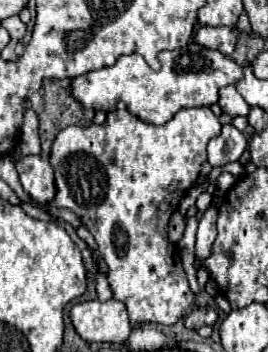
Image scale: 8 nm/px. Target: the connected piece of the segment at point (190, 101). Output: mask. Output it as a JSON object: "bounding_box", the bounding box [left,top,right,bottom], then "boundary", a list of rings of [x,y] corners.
{"bounding_box":[72,40,244,124],"boundary":[[[194,40],[186,48],[166,50],[158,58],[160,58],[162,66],[160,66],[158,72],[154,72],[154,70],[150,70],[150,66],[146,64],[146,60],[140,54],[120,56],[114,66],[100,68],[100,70],[94,70],[94,72],[88,72],[88,74],[82,74],[82,76],[74,78],[74,82],[72,82],[72,96],[82,106],[94,108],[94,110],[102,110],[102,112],[108,112],[110,108],[116,108],[116,104],[122,100],[128,106],[128,110],[134,116],[138,116],[140,120],[150,122],[150,124],[166,124],[178,110],[184,110],[184,108],[210,108],[210,106],[218,104],[220,88],[236,84],[244,76],[242,66],[236,64],[232,58],[224,56],[218,50],[208,50],[208,48],[200,46],[198,42],[194,42]]]}

